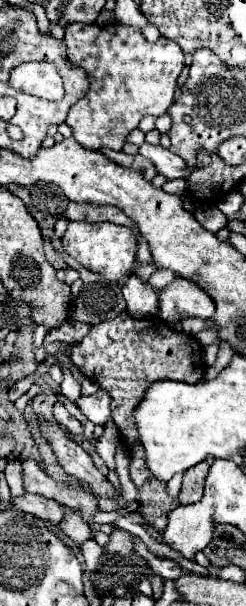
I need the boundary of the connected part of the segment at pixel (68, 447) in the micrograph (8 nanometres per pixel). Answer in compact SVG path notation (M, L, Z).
M40 419L40 433L50 443L54 455L58 457L58 463L64 467L64 471L78 479L82 485L88 485L98 497L102 495L120 495L108 479L94 467L90 455L68 437L68 431L60 425L50 425Z

